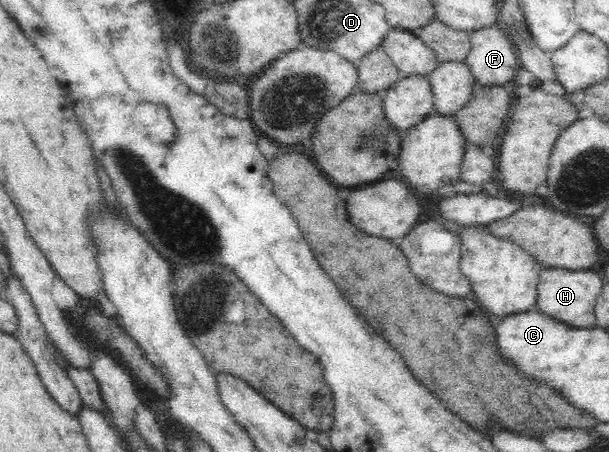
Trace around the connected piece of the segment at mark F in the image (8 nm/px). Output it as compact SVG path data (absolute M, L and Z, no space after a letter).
M499 23L471 31L471 49L465 58L477 86L510 84L516 76L517 50Z

